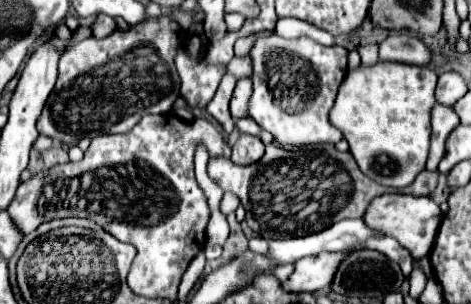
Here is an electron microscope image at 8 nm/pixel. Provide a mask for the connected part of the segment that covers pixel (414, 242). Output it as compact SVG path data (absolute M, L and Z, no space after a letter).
M383 194L381 198L373 198L369 204L369 210L363 214L363 222L373 228L381 230L387 236L393 236L409 250L409 254L417 260L421 256L427 256L433 248L437 228L441 224L441 210L439 206L425 196L407 196L407 194Z

